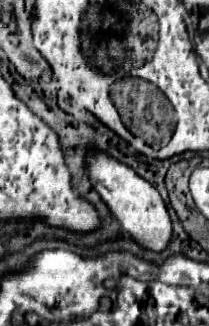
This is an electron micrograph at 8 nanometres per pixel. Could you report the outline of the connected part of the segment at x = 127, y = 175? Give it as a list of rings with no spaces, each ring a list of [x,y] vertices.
[[[88,155],[86,159],[88,167],[88,177],[94,189],[102,195],[110,211],[116,215],[116,219],[122,223],[122,229],[144,249],[162,253],[168,249],[170,239],[172,239],[172,221],[166,211],[166,205],[160,197],[160,193],[150,185],[146,179],[136,175],[128,165],[118,163],[116,159],[108,155]]]

